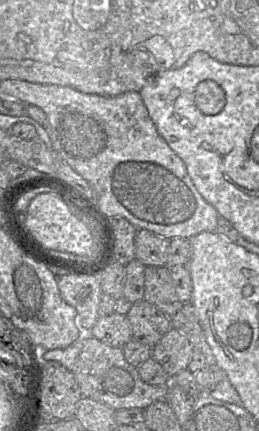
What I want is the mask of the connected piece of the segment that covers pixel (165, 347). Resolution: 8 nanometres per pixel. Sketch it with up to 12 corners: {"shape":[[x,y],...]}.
{"shape":[[172,327],[152,358],[172,378],[187,369],[193,349]]}

